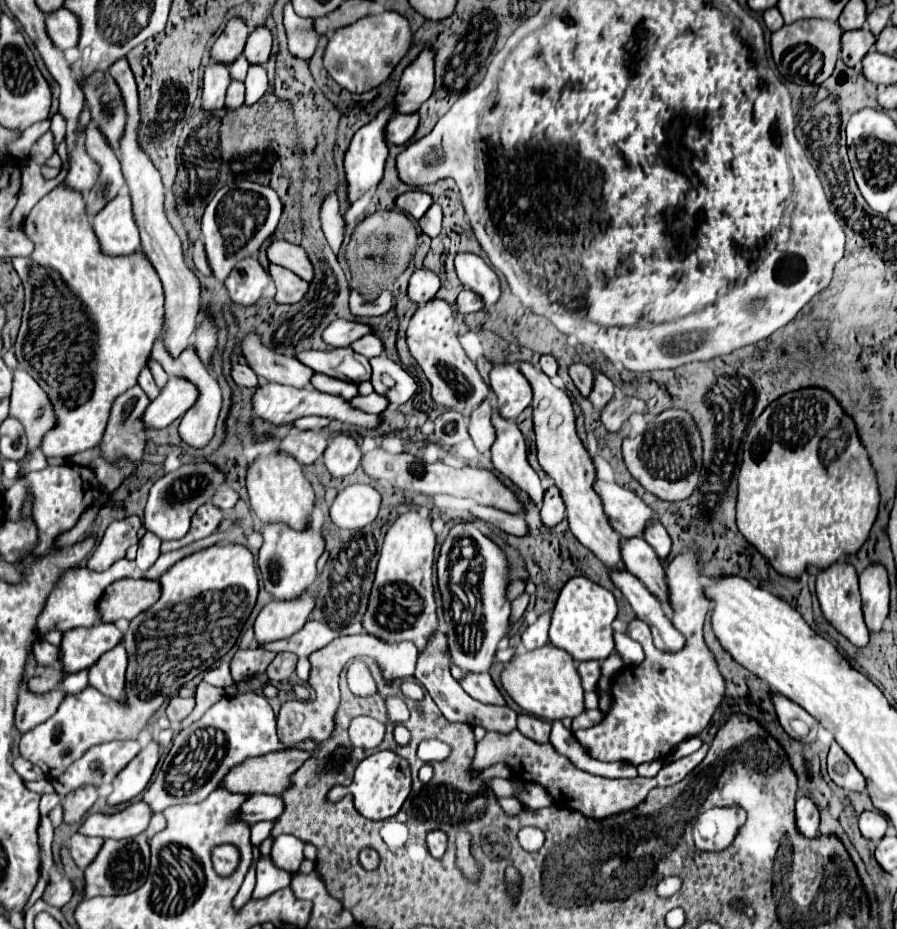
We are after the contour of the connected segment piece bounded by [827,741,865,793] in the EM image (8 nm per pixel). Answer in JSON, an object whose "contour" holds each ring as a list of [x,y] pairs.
{"contour":[[[835,741],[829,749],[827,773],[829,773],[829,777],[833,779],[835,785],[839,785],[847,791],[855,791],[855,793],[865,791],[865,777],[855,767],[855,763],[849,759],[849,755]]]}

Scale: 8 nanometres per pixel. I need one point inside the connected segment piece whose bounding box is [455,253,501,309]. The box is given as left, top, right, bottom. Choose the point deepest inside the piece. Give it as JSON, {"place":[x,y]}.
{"place":[475,274]}

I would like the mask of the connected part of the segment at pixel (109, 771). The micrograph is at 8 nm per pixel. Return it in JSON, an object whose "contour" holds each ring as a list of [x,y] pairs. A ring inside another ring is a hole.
{"contour":[[[133,739],[129,741],[111,741],[105,745],[97,745],[81,757],[81,761],[73,763],[73,769],[65,771],[65,777],[59,781],[51,781],[59,795],[69,793],[69,789],[77,789],[77,785],[103,785],[111,783],[121,769],[141,751],[141,745]]]}

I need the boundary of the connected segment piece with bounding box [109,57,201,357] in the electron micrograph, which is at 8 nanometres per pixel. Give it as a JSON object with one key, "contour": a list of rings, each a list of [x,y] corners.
{"contour":[[[127,57],[117,59],[109,67],[109,75],[115,79],[115,83],[121,91],[121,99],[123,99],[123,107],[125,107],[125,115],[127,115],[127,121],[125,121],[125,127],[123,127],[123,133],[119,139],[119,147],[117,147],[117,157],[121,163],[125,185],[127,185],[131,201],[133,201],[133,213],[135,213],[137,225],[141,229],[141,249],[145,251],[149,261],[155,265],[155,269],[161,277],[161,283],[163,283],[163,291],[165,291],[163,343],[165,343],[165,349],[169,351],[171,357],[179,357],[179,353],[183,353],[189,347],[191,335],[197,327],[197,315],[201,309],[201,283],[199,283],[197,275],[193,273],[193,269],[187,267],[185,257],[183,257],[181,239],[165,215],[161,175],[155,169],[155,165],[151,163],[149,155],[145,155],[143,147],[139,145],[139,119],[141,119],[141,115],[139,115],[139,103],[137,103],[137,83],[135,83],[133,71],[127,63]]]}

